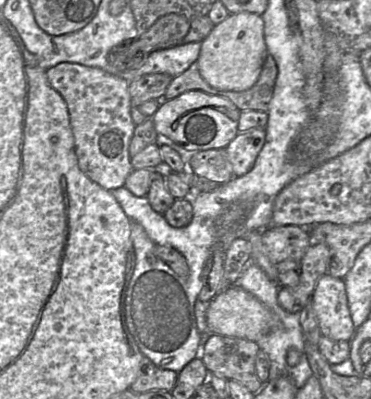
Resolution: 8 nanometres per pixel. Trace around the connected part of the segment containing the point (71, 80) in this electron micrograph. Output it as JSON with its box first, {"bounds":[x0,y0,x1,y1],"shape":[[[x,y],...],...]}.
{"bounds":[46,62,136,190],"shape":[[[62,62],[46,70],[50,86],[65,100],[74,136],[75,154],[80,170],[92,181],[106,190],[124,187],[132,168],[129,146],[136,127],[131,117],[131,96],[125,79],[78,63]]]}

